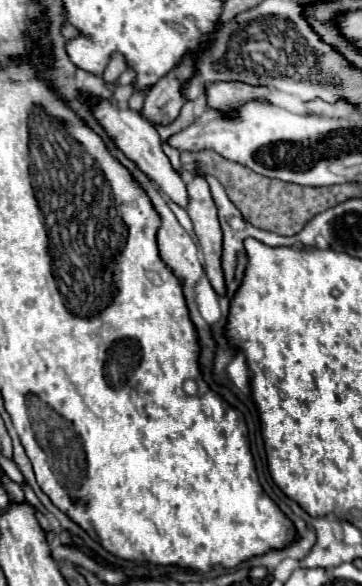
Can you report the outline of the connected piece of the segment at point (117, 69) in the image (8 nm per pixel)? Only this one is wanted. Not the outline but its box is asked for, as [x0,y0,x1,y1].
[104,53,128,83]

